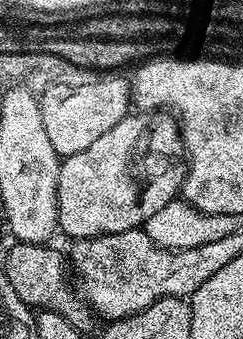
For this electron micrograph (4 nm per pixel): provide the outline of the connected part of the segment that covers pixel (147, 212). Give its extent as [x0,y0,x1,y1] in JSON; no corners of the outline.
[59,110,189,240]

